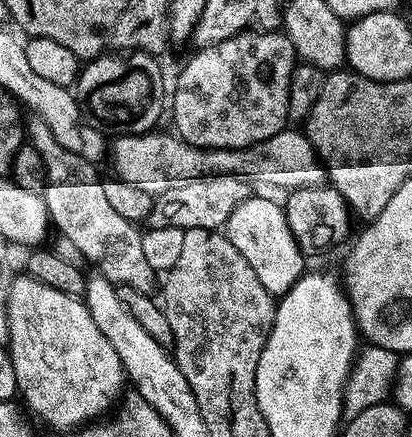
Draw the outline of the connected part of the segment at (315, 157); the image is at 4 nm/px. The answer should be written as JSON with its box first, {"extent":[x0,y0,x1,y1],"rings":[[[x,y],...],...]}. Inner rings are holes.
{"extent":[109,128,324,192],"rings":[[[284,128],[269,136],[269,140],[261,140],[252,146],[246,146],[240,150],[229,148],[217,148],[216,150],[204,150],[202,146],[191,146],[174,133],[159,134],[160,132],[148,132],[146,134],[123,134],[109,150],[109,158],[115,161],[115,170],[120,179],[132,184],[148,184],[154,178],[162,174],[168,174],[171,180],[186,180],[188,178],[202,178],[208,174],[237,174],[248,179],[260,178],[271,186],[284,186],[284,191],[290,192],[299,189],[300,186],[317,186],[324,181],[323,166],[320,155],[315,153],[315,145],[307,139],[302,129],[291,130]]]}

